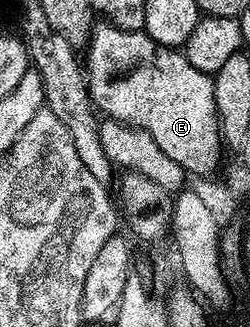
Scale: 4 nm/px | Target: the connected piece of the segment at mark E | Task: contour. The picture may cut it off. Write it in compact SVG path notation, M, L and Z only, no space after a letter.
M108 28L108 33L96 31L85 50L85 74L88 91L94 108L104 118L123 121L134 129L144 129L181 167L191 175L211 175L217 165L217 157L224 146L219 132L217 103L213 99L214 76L197 71L193 63L179 49L159 45L146 31L130 33L124 29Z

